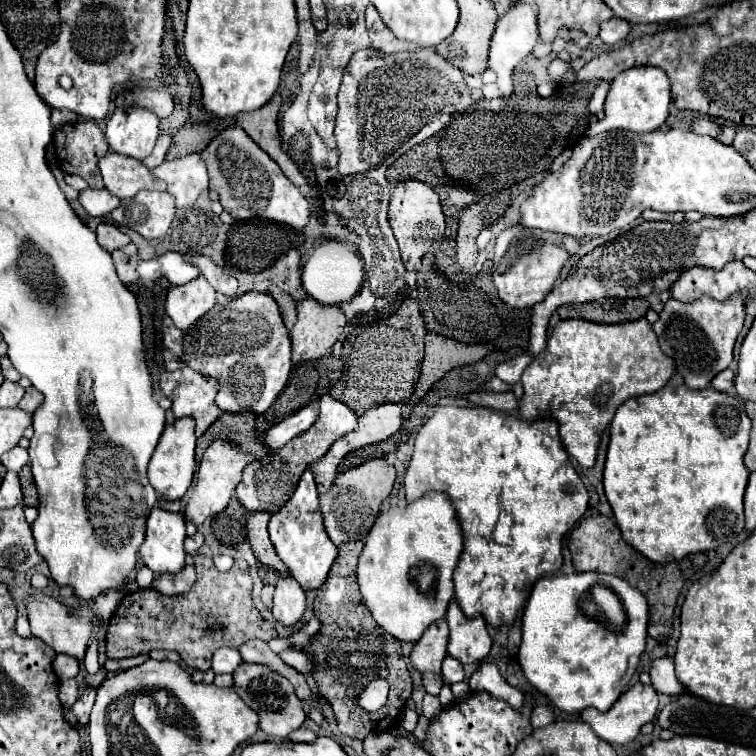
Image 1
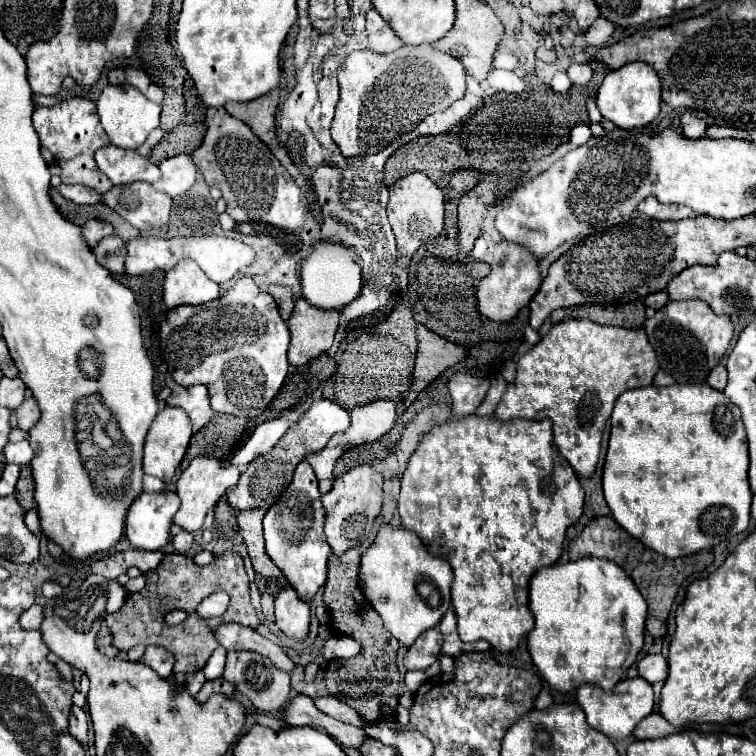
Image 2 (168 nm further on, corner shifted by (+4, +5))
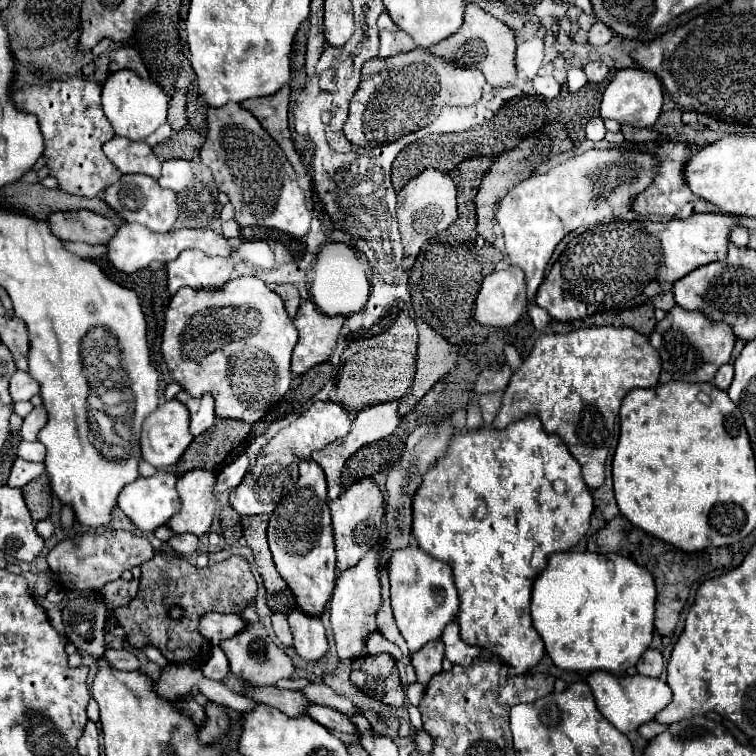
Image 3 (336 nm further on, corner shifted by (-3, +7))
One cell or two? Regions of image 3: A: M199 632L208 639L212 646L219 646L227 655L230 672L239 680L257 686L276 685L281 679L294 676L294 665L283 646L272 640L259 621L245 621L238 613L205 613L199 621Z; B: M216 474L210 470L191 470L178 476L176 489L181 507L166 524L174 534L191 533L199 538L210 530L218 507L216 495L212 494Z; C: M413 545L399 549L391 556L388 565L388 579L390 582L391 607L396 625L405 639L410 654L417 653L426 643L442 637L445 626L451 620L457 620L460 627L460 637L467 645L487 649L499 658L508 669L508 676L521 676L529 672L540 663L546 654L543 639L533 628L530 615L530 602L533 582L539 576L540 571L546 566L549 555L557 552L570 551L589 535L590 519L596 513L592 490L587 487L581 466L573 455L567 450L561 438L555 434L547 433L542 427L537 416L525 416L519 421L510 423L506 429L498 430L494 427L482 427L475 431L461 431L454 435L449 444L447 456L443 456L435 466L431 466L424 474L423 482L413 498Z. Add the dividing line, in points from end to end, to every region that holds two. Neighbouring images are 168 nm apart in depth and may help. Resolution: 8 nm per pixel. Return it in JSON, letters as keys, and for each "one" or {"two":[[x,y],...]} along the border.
{"A":{"two":[[246,621],[241,630],[234,635],[223,638],[218,645]]},"B":"one","C":{"two":[[413,544],[430,556],[442,560],[449,567],[459,601],[456,619]]}}

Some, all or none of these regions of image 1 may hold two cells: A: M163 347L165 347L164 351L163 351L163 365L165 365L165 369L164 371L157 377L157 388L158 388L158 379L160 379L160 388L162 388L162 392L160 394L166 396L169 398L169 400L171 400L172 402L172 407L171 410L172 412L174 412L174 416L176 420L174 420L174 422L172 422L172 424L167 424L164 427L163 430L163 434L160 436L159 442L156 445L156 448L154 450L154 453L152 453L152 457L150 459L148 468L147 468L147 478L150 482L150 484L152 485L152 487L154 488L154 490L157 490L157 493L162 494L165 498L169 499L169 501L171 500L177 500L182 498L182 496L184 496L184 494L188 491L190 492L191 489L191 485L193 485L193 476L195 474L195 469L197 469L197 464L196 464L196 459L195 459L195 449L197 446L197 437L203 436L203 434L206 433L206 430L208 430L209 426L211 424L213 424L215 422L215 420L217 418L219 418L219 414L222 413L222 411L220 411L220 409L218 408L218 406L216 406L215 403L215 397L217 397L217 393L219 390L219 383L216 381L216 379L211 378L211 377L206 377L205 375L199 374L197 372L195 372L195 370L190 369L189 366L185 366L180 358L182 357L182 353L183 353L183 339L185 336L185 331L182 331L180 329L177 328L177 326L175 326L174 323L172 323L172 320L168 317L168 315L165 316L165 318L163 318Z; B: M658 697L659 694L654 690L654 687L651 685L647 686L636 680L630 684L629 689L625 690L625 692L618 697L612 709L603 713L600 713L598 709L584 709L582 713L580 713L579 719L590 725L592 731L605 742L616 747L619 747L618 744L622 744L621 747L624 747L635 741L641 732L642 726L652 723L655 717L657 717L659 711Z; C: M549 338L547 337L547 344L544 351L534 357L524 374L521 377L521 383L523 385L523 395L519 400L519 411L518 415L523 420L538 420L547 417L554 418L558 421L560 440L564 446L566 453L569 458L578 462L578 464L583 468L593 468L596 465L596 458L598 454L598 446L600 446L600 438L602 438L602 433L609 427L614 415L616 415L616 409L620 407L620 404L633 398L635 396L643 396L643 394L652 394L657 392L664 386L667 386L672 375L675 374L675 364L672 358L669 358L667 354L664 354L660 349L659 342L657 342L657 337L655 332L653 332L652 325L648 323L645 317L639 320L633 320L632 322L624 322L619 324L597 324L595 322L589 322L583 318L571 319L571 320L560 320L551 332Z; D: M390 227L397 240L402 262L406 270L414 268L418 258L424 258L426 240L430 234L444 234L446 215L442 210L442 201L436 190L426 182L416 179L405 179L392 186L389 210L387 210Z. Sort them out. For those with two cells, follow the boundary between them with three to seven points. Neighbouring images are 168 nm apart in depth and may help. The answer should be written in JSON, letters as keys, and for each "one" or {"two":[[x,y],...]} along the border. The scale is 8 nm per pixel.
{"A":{"two":[[175,418],[189,416],[194,421],[194,435],[196,437]]},"B":"one","C":"one","D":"one"}

